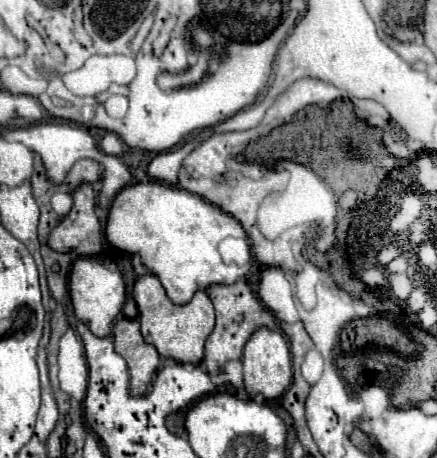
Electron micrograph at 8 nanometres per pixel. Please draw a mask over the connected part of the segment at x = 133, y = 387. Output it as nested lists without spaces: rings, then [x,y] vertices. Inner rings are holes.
[[[122,318],[114,324],[114,348],[126,360],[130,370],[130,394],[144,396],[154,372],[160,364],[160,354],[142,338],[138,320]]]

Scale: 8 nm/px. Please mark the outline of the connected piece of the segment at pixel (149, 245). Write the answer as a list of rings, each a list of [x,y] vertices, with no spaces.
[[[138,182],[122,188],[116,194],[108,214],[106,238],[120,250],[138,250],[142,262],[160,278],[168,298],[174,304],[186,304],[196,290],[206,290],[212,284],[236,282],[249,272],[253,262],[246,232],[234,216],[188,190],[162,182]]]

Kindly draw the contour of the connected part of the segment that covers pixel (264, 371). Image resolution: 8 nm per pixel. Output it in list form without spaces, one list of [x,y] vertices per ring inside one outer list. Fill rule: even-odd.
[[[260,328],[244,346],[242,354],[242,366],[244,366],[244,388],[250,398],[264,396],[264,400],[274,400],[286,392],[292,380],[292,364],[290,364],[290,350],[284,340],[284,336],[276,330]]]

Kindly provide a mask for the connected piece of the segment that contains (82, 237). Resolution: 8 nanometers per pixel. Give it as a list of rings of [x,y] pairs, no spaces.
[[[80,184],[72,194],[74,206],[66,218],[50,232],[48,246],[56,252],[74,252],[76,256],[96,256],[104,250],[100,220],[94,214],[96,194],[90,184]]]

